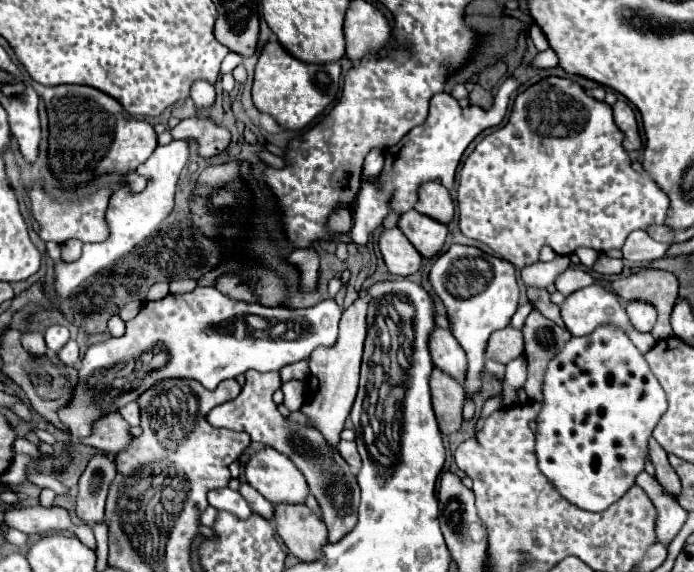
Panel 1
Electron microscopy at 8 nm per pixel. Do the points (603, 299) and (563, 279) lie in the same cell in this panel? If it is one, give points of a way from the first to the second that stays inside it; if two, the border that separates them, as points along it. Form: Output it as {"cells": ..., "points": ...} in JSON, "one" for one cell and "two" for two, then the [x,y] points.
{"cells":"two","points":[[565,297],[570,297],[574,292],[577,292],[582,288],[586,288],[586,286],[591,286],[593,283],[596,282]]}

